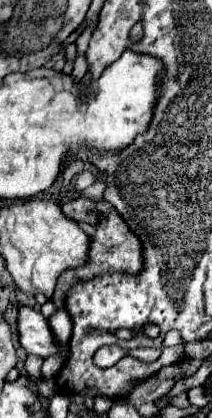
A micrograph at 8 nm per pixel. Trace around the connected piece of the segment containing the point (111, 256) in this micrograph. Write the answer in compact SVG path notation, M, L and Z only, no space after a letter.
M111 210L107 216L101 216L97 226L95 226L95 232L91 234L91 244L89 244L89 254L87 254L87 262L79 268L69 268L65 270L59 280L57 280L57 288L55 288L55 294L53 294L53 304L55 306L61 306L65 304L65 294L67 290L79 282L79 280L89 280L97 274L103 274L103 272L131 272L131 274L137 274L141 270L141 264L143 264L143 254L141 254L141 242L137 240L137 236L127 228L127 224L123 222L123 218Z

